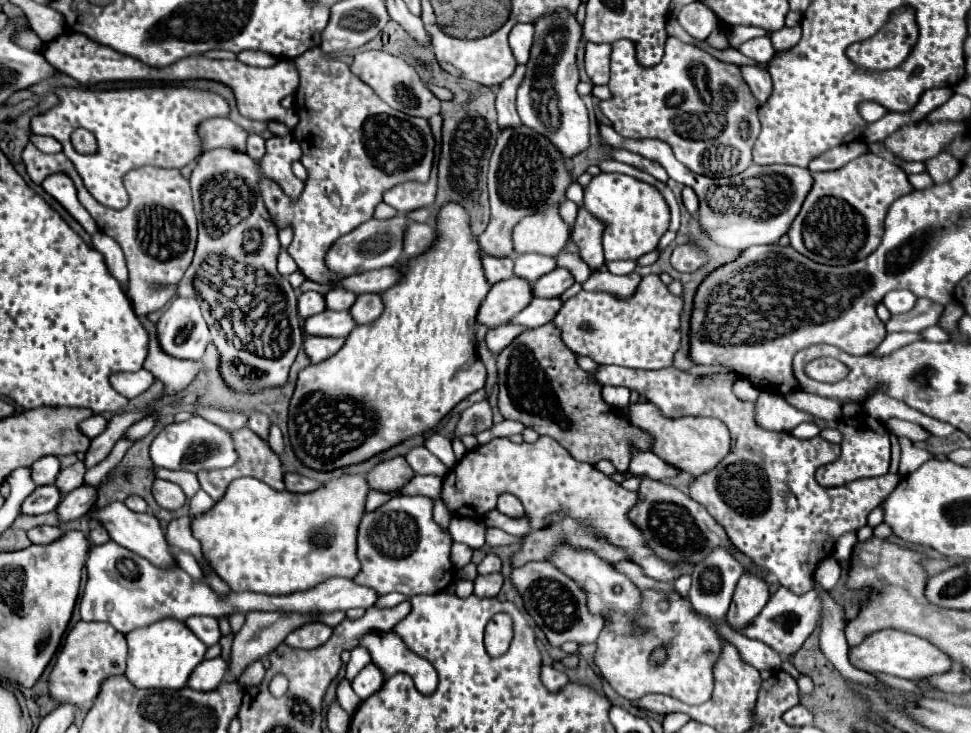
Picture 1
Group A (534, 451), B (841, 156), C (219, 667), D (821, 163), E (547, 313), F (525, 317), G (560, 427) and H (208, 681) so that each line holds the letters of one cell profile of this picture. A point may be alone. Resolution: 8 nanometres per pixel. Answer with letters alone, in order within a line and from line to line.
A
B D
C H
E F
G

